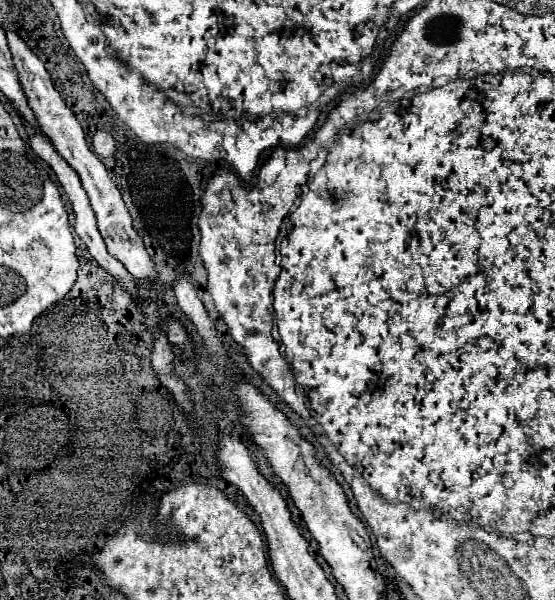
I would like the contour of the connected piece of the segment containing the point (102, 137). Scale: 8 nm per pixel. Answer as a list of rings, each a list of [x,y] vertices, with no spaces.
[[[103,130],[95,132],[91,144],[93,144],[93,152],[99,158],[105,158],[105,156],[113,156],[115,154],[115,140],[113,140],[113,136],[109,132],[103,132]]]

